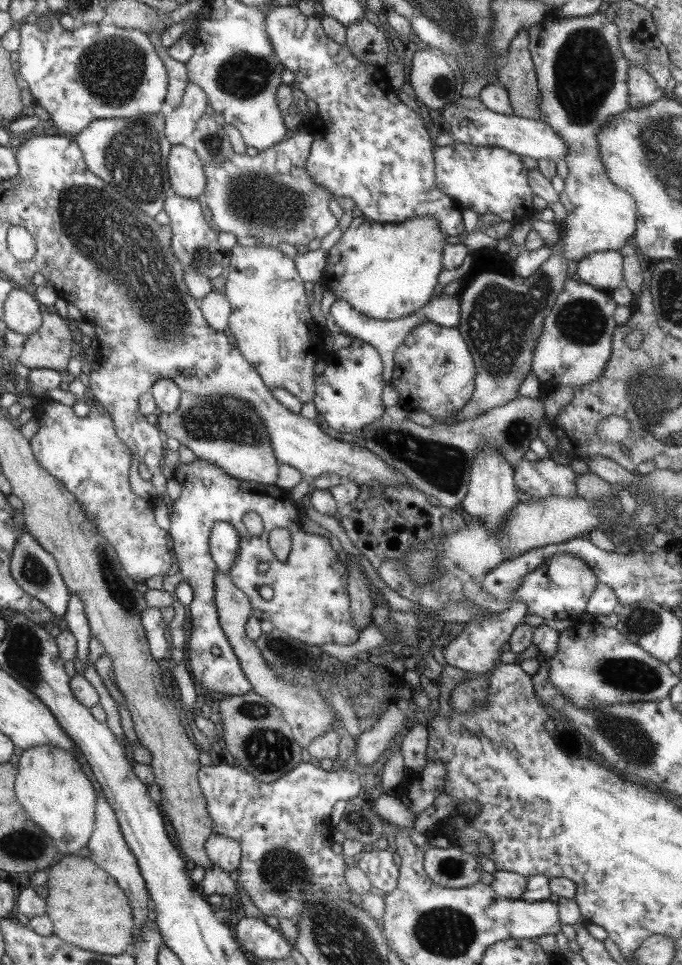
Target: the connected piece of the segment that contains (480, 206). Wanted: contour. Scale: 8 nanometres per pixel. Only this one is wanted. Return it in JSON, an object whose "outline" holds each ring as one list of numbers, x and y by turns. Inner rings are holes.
{"outline":[[456,142,452,146,442,146,434,150,434,169,437,188,454,199,463,209,474,210,478,214,492,213,502,221,516,223,537,215,532,205,533,191,528,183,529,170,524,168,520,156,496,146,475,146]]}

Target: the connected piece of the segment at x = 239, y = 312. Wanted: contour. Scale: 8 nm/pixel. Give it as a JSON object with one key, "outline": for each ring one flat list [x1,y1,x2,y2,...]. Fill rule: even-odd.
{"outline":[[240,247,230,251,226,298,231,306,229,328,232,340,242,356,257,370,269,389,284,388,302,404,315,398,314,365,324,355,324,332,311,315,304,281,295,266,295,260,279,249,269,247]]}

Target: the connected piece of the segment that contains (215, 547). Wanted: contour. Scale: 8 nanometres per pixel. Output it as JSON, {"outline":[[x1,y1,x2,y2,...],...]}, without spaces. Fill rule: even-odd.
{"outline":[[218,521,210,533,209,550,218,568,217,572,230,574,240,551,240,534,232,524]]}

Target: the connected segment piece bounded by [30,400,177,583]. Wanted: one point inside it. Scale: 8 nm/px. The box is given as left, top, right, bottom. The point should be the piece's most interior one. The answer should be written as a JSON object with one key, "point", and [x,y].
{"point":[84,453]}

